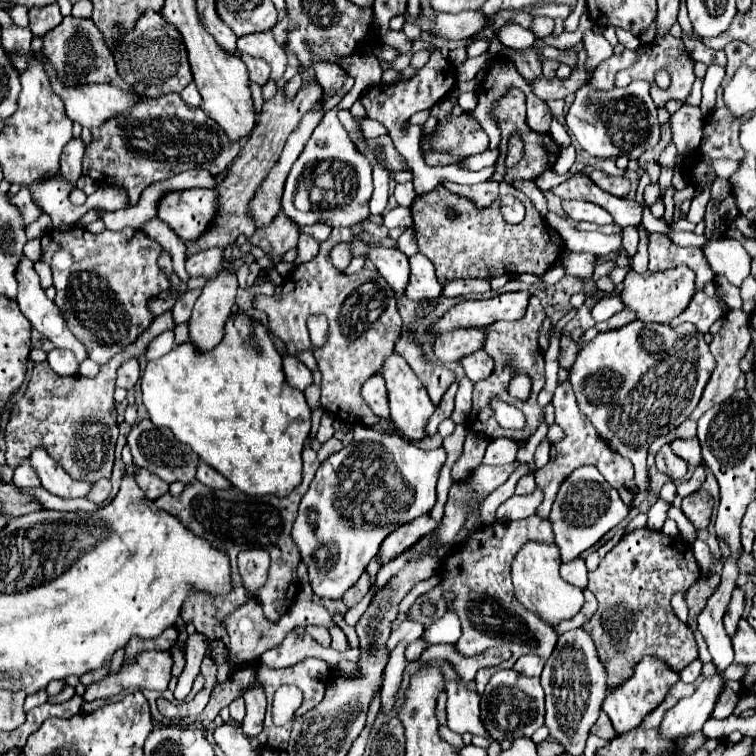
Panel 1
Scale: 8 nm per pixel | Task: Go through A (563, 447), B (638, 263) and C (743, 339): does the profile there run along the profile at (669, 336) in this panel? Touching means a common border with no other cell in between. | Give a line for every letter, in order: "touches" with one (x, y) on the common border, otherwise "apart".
A: touches (601, 437)
B: apart
C: touches (707, 381)

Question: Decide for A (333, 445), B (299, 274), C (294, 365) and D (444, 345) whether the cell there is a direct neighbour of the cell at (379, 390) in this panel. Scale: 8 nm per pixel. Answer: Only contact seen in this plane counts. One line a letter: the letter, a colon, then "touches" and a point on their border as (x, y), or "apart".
A: apart
B: touches (365, 400)
C: apart
D: apart

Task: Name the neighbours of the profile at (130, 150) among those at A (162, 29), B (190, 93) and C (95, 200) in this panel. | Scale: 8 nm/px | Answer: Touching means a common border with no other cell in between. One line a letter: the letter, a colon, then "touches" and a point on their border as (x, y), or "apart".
A: touches (158, 96)
B: touches (187, 103)
C: touches (121, 188)

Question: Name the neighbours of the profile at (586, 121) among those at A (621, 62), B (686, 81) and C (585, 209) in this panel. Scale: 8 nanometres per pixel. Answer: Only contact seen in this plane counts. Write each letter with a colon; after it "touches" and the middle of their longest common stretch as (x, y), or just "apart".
A: touches (599, 88)
B: touches (647, 82)
C: apart

